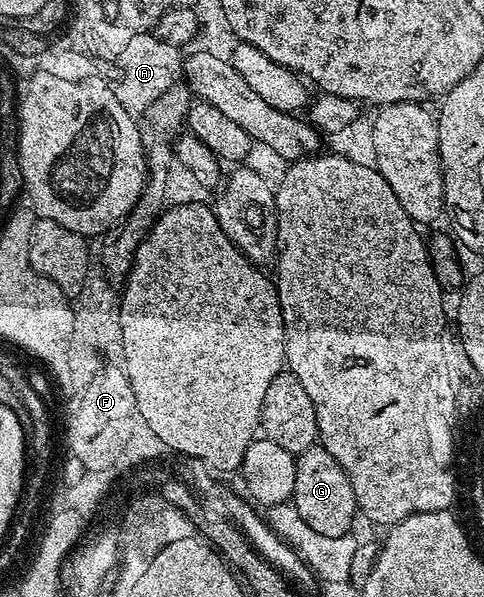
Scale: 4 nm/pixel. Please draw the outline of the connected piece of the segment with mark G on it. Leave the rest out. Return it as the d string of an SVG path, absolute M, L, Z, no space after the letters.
M323 446L310 447L295 457L290 503L298 518L302 518L302 522L306 522L310 530L326 534L326 538L349 535L352 515L355 517L358 512L346 474Z

